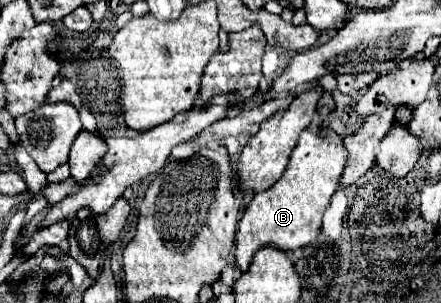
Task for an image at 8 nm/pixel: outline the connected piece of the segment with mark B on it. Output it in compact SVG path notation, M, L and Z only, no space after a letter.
M315 128L303 130L295 150L291 152L287 170L279 182L253 196L251 204L245 208L243 218L239 220L237 240L235 240L235 264L245 272L255 252L263 246L273 246L283 252L293 252L297 248L309 246L315 242L321 230L321 218L331 202L331 196L337 190L339 178L343 174L347 152L341 144L341 138L325 128L317 132Z

